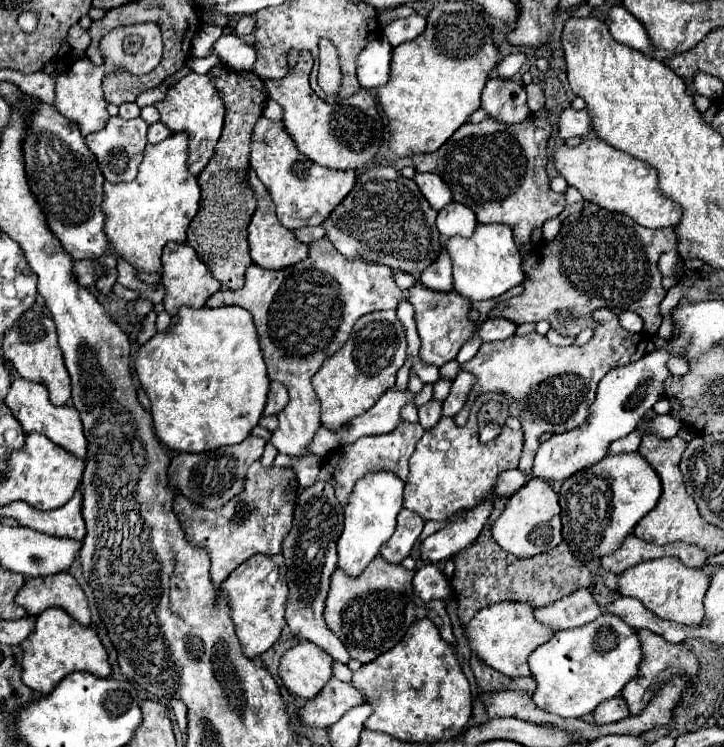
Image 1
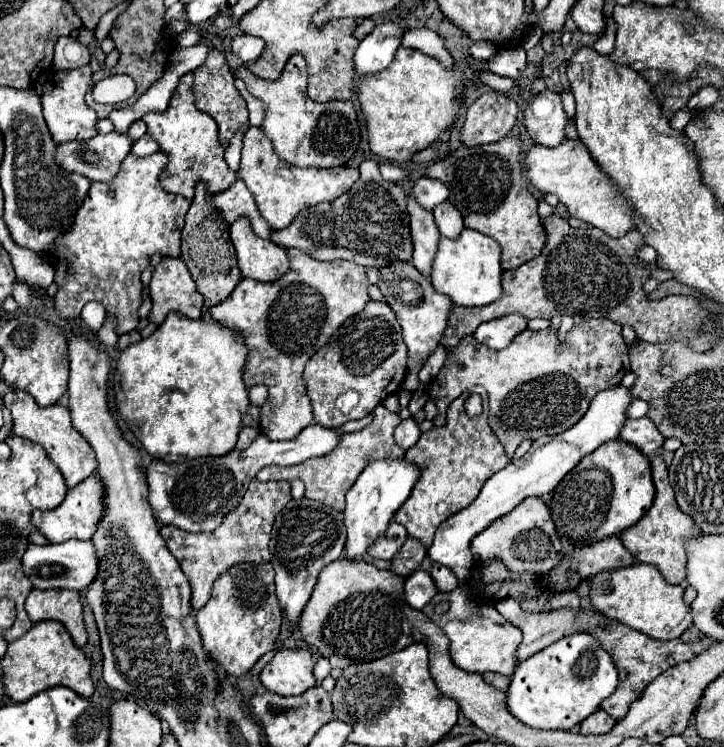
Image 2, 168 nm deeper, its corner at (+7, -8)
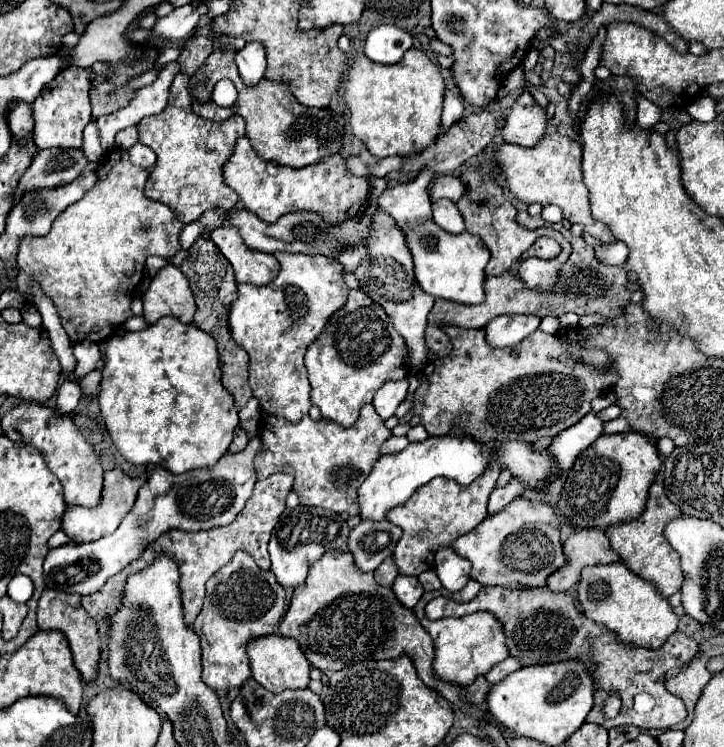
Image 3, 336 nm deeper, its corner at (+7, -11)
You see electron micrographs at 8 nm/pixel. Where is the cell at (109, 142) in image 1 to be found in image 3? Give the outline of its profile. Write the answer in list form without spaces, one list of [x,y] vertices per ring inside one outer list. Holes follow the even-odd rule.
[[[43,149],[33,157],[33,163],[19,177],[13,203],[23,191],[39,191],[39,187],[59,187],[71,183],[87,165],[81,149]]]

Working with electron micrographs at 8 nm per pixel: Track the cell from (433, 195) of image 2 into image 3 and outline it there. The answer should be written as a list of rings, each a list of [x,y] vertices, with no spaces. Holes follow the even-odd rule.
[[[441,175],[431,185],[431,201],[435,201],[435,199],[451,199],[453,203],[457,203],[463,197],[465,189],[467,187],[465,187],[465,183],[459,177]]]

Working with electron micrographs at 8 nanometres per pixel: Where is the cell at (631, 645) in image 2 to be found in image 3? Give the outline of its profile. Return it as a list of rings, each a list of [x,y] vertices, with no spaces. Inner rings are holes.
[[[481,587],[477,597],[471,599],[469,603],[457,603],[453,599],[447,599],[447,597],[435,597],[433,601],[427,603],[427,617],[429,619],[443,619],[443,615],[469,615],[469,613],[475,613],[475,611],[489,611],[493,613],[501,623],[503,623],[503,629],[505,629],[505,635],[507,635],[507,649],[509,649],[509,657],[515,657],[521,667],[527,667],[527,665],[543,665],[543,663],[559,663],[559,661],[571,661],[571,659],[579,659],[583,663],[589,663],[591,659],[591,677],[595,679],[595,705],[593,709],[589,711],[587,715],[587,723],[597,723],[601,727],[610,730],[611,727],[619,727],[619,725],[635,725],[635,727],[641,727],[641,729],[671,729],[673,725],[681,723],[685,717],[687,717],[687,711],[685,705],[681,699],[671,695],[665,687],[663,687],[663,677],[665,673],[671,669],[671,667],[681,667],[685,663],[689,663],[695,653],[697,653],[697,641],[693,637],[687,637],[685,633],[681,631],[675,631],[665,643],[663,647],[659,649],[645,649],[645,647],[637,647],[637,645],[627,645],[623,641],[619,641],[619,637],[611,631],[607,631],[605,627],[597,625],[595,621],[587,619],[579,607],[577,607],[577,601],[569,595],[569,593],[553,593],[549,591],[547,587],[539,587],[539,589],[507,589],[507,587]],[[615,689],[619,691],[619,697],[623,699],[623,707],[617,715],[617,719],[603,719],[601,715],[601,705],[607,697],[607,693]],[[637,693],[649,693],[657,703],[653,707],[653,711],[649,713],[635,713],[633,709],[633,697]]]

